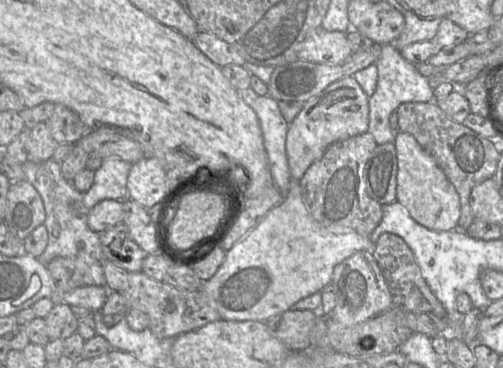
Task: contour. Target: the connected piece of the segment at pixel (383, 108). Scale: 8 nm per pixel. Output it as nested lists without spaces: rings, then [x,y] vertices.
[[[393,44],[382,45],[381,53],[375,62],[378,68],[377,87],[369,98],[369,128],[378,145],[394,142],[398,131],[390,126],[390,114],[404,102],[435,101],[428,77],[421,75],[416,66],[402,57]]]

